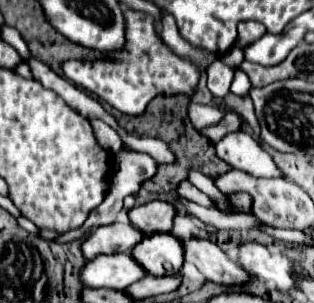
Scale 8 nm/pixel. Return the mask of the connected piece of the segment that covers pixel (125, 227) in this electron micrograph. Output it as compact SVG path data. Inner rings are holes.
M127 196L127 198L123 201L123 209L119 212L116 217L115 224L105 224L105 226L99 226L99 228L95 228L95 232L93 234L89 234L83 242L81 242L81 250L83 250L83 256L87 258L87 260L91 260L91 258L95 258L97 254L117 254L117 252L127 252L127 250L131 250L141 238L143 238L143 234L135 228L135 226L131 226L131 224L119 224L119 223L130 223L129 219L122 220L122 216L120 213L129 210L129 208L133 208L135 206L135 198L133 196Z

